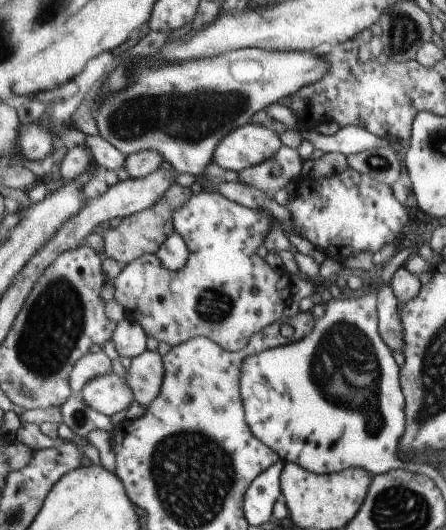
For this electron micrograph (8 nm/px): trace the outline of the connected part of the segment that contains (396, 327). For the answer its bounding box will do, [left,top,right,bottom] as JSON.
[377,284,404,352]

